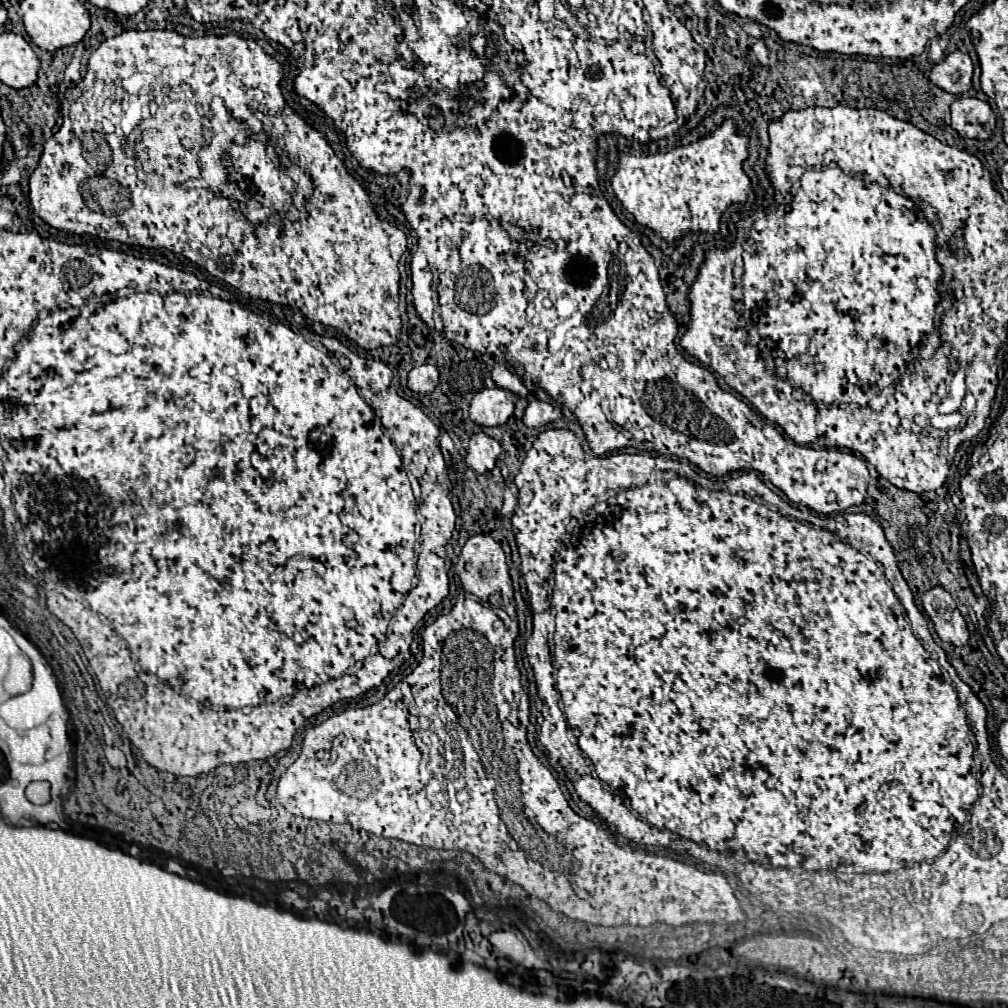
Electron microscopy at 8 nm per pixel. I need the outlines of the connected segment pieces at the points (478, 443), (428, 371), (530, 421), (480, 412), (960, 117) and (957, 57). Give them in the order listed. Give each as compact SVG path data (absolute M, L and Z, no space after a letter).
M478 432L470 438L468 454L464 460L476 474L486 474L494 468L500 452L502 452L502 448L494 438L486 436L484 432Z
M414 366L408 374L408 388L412 392L430 394L438 384L438 370L434 366Z
M532 400L524 410L524 424L528 428L540 428L544 424L552 424L562 418L562 410L558 404L548 404L542 400Z
M484 388L474 394L470 402L470 418L480 426L500 426L514 412L514 404L508 392L502 388Z
M960 96L950 106L952 122L950 126L962 136L962 138L976 138L976 140L988 140L996 126L996 116L988 102L978 98L966 98Z
M960 50L950 52L942 62L934 64L930 70L930 82L954 96L968 92L970 80L972 80L972 60L968 54Z

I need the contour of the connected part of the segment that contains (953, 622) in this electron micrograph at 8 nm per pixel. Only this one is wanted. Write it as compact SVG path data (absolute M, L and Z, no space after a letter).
M940 586L928 590L922 596L924 610L934 622L936 634L942 642L950 642L954 646L966 646L968 644L968 628L966 622L956 608L954 598Z

